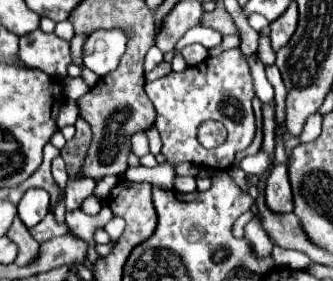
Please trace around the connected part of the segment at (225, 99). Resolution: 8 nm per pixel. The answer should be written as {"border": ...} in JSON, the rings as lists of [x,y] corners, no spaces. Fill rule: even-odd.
{"border":[[[230,49],[230,51],[224,51],[222,55],[218,57],[208,57],[206,63],[200,63],[196,67],[186,67],[186,71],[182,73],[170,73],[158,81],[152,81],[152,83],[146,83],[146,95],[150,97],[150,101],[154,103],[156,107],[156,129],[162,137],[162,153],[168,157],[168,163],[164,165],[158,165],[154,169],[148,169],[148,167],[130,167],[128,173],[124,173],[126,179],[130,181],[148,181],[152,185],[158,185],[162,189],[168,189],[172,185],[172,179],[174,179],[174,169],[172,165],[174,163],[182,163],[182,161],[188,161],[188,163],[194,163],[194,165],[200,165],[200,167],[208,167],[208,169],[228,169],[232,163],[234,163],[234,157],[238,151],[244,151],[252,139],[254,139],[254,133],[256,133],[256,125],[254,125],[254,113],[252,113],[252,97],[254,97],[254,81],[252,81],[252,75],[250,75],[250,65],[246,61],[246,57],[242,55],[240,49]],[[206,119],[214,119],[214,121],[220,121],[226,129],[228,129],[228,139],[218,145],[216,149],[204,149],[198,139],[196,139],[196,131],[198,127],[206,121]]]}

